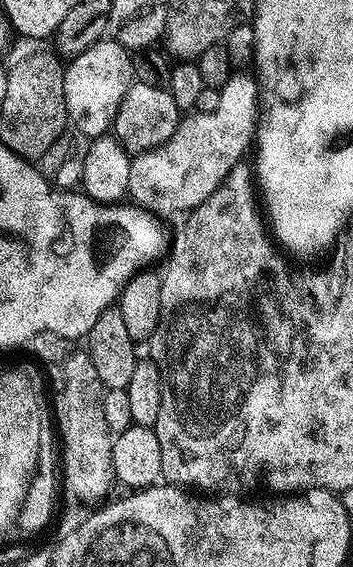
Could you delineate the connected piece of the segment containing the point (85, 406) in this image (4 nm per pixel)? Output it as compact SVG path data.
M86 349L72 350L71 356L61 365L63 388L55 399L57 439L61 444L61 475L65 487L79 499L99 499L113 484L112 434L105 425L102 408L104 385L97 377L93 357Z

